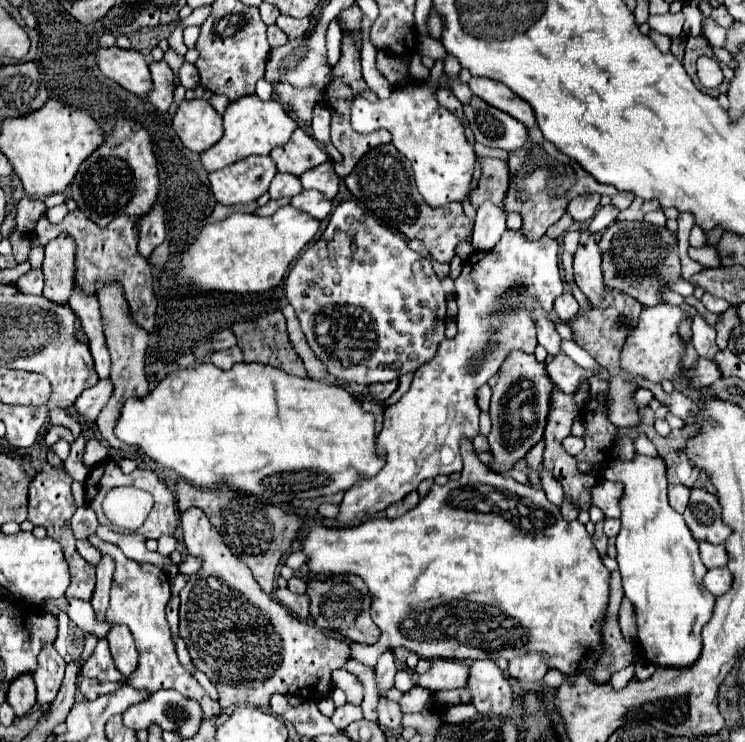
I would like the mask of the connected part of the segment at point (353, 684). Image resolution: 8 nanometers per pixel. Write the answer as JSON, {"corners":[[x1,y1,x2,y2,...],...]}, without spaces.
{"corners":[[337,669,337,671,333,673,333,687,343,689,349,703,361,705,361,701,363,701,364,697,363,685,361,685,361,681,359,681,355,675,347,673,345,669]]}

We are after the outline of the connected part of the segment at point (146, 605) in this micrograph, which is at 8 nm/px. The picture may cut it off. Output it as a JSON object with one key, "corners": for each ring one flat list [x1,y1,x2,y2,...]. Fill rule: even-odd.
{"corners":[[95,533,89,537,89,541,101,553,107,553,107,555,111,555,115,559,115,577,113,577,113,587,111,587,111,603,109,603,109,609,107,609,107,619,111,623,127,625,129,631,135,637,137,651,139,651,139,667,127,679,127,683,137,687,137,689,147,689,151,693,155,693,155,691,159,691,163,687,171,687,175,691,181,691,181,695,191,697,191,699,201,703,201,707,203,707,203,721,219,715,221,713,219,703,213,701,207,695,207,691,183,669,183,665,177,659,175,643,171,639,169,623,165,619,165,605,167,605,167,601,171,597,169,575,163,569,159,569,157,565,137,563,133,559,127,559,117,545,101,541]]}

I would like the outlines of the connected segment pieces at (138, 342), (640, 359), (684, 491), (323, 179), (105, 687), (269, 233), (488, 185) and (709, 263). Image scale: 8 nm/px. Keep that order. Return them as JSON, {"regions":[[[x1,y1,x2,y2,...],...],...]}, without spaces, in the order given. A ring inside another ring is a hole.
{"regions":[[[107,285,97,297,99,297,99,305,101,305,101,317,103,317,103,329,105,329,105,337,107,337,107,347,109,347,109,353,111,353,111,381,115,385,115,391,113,391,109,403,105,405,105,409,97,417,97,425,99,425,99,431,101,431,103,439,113,449,121,449,121,451,127,451,127,453,135,453,137,447,129,447,127,443,121,443,115,437,113,429,115,429,115,423,119,419,119,413,121,413,121,407,125,405,125,401,131,399,131,397,133,399,145,397,149,393,149,385,147,385,145,371,143,371,145,369,145,351,147,351,149,337,145,335,145,331,141,327,137,327,133,323,121,287]],[[659,303,655,307,649,307,641,311,641,319,629,339,625,339,623,353,621,353,621,367,633,375,643,375,655,383,669,379,677,387,687,389,683,381,683,371,689,369,697,361,697,353,693,349,693,343,683,343,677,335,677,325,681,321,681,307],[683,365,683,367,679,367]],[[669,485,669,505,683,513,687,503,689,503,689,495,691,495,691,489,685,487,685,485]],[[331,161,305,171,299,179,303,183,303,189,317,189,327,199,333,199,339,191,339,175,335,177,335,169]],[[81,679,79,683,79,691,83,693,83,697,87,701,93,701,105,693,109,693,111,689,121,687,121,681,97,681,97,679]],[[293,205,279,207,271,217,233,213,225,221,211,223,201,229,199,237,189,245,187,253,181,259,181,267,175,271,175,281,181,285,199,285,203,289,217,289,227,293,265,293,281,283,291,261,303,251,303,247,317,235,321,221,311,219,303,211,297,211]],[[479,157,481,163,481,177,477,185,469,193,469,201,473,207,479,207,483,201,493,201,495,205,501,205,505,191,509,187,509,169,503,159,491,159,491,157]],[[705,245,705,247,701,247,701,249,689,247,689,257,691,257,693,261,697,261,701,267,717,267,717,265,721,265,717,247,709,247,709,245]]]}

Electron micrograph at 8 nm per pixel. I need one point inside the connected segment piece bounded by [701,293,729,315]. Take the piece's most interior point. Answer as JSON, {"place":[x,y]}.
{"place":[717,306]}

